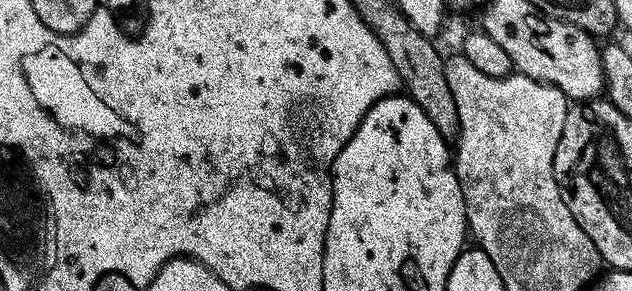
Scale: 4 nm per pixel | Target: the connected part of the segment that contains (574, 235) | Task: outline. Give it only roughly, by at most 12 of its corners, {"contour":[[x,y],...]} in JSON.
{"contour":[[445,63],[467,230],[501,270],[573,270],[570,99]]}

